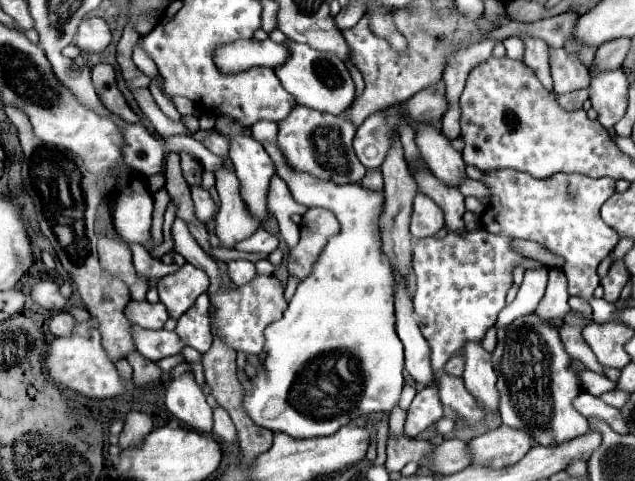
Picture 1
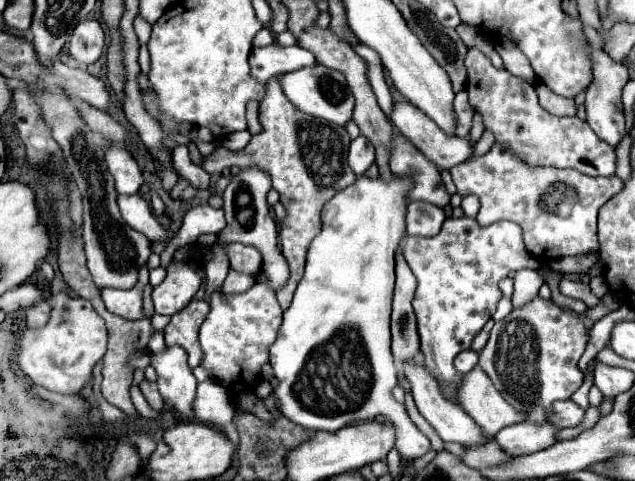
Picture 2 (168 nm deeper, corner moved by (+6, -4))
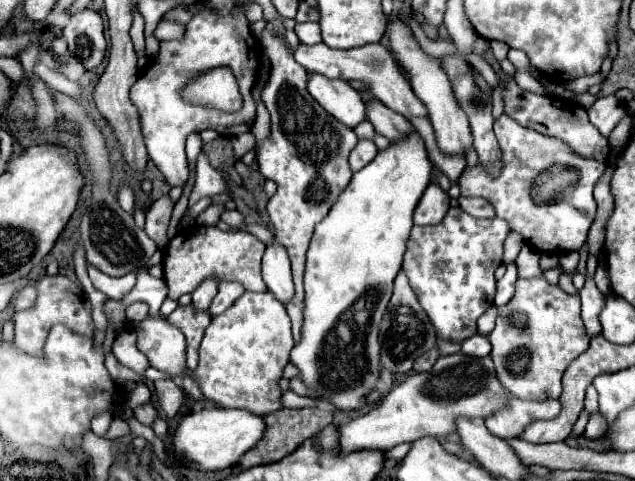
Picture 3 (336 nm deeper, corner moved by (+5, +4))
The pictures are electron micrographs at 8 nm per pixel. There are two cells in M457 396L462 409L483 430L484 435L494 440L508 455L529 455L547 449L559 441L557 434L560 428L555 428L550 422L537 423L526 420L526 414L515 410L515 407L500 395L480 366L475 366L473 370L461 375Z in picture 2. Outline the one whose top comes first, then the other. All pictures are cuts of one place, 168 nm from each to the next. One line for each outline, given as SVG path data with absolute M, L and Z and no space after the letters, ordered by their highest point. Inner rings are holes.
M475 366L473 370L461 375L457 396L465 413L491 440L494 440L494 435L501 429L526 420L526 414L515 410L500 395L480 366Z
M525 420L501 429L494 435L494 441L508 455L529 455L547 449L559 441L560 428L555 428L550 422L532 422Z

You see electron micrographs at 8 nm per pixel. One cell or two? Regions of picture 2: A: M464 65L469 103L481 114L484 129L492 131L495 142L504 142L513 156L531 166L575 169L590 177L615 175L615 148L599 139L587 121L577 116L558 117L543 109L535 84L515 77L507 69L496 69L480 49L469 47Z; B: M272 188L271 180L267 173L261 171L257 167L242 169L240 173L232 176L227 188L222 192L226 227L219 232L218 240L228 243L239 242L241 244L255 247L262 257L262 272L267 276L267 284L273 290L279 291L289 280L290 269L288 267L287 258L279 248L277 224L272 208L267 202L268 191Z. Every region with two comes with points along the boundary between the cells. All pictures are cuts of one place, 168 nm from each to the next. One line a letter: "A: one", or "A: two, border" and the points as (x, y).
A: one
B: one

